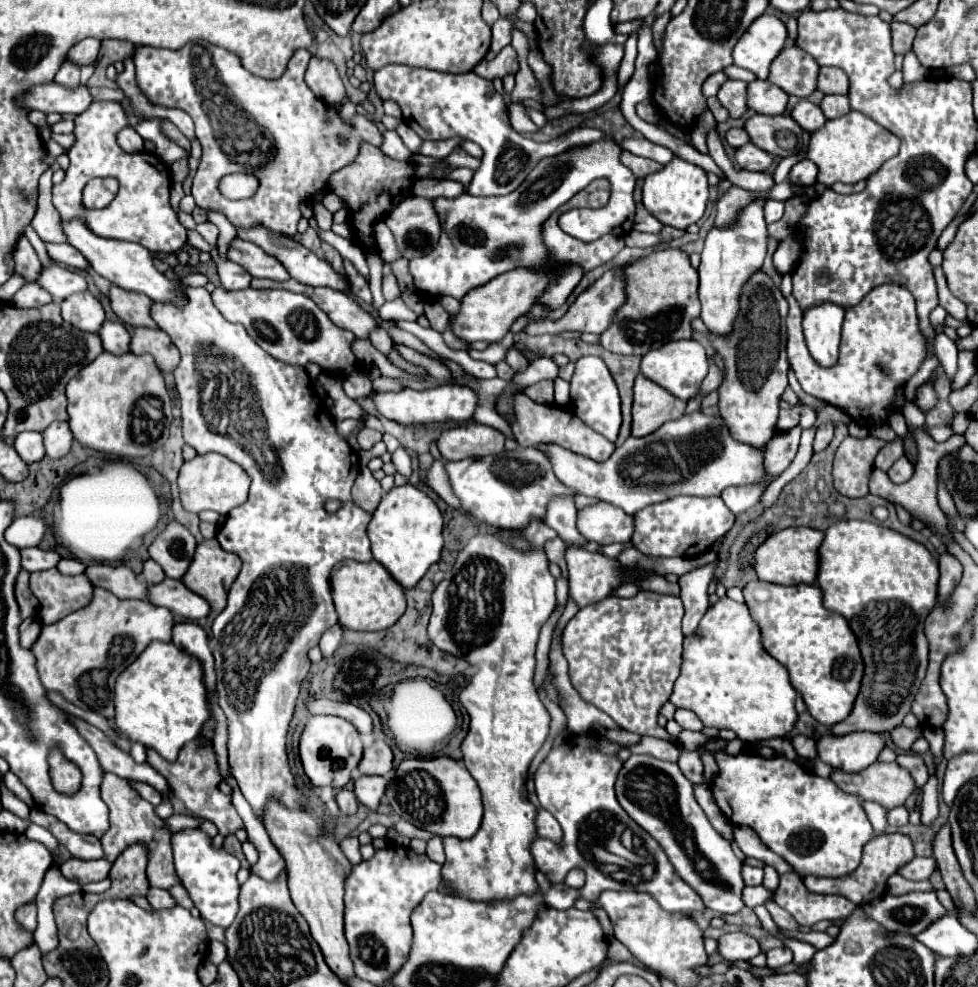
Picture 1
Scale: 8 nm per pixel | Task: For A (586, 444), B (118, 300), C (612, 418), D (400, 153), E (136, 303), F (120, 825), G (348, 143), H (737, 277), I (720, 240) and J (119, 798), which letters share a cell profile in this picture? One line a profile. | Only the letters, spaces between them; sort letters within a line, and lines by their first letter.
A
B E
C
D
F J
G
H I

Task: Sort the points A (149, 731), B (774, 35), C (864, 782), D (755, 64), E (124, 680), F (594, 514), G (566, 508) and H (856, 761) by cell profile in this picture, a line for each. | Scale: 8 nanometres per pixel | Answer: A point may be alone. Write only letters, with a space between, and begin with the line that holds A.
A E
B D
C
F
G
H

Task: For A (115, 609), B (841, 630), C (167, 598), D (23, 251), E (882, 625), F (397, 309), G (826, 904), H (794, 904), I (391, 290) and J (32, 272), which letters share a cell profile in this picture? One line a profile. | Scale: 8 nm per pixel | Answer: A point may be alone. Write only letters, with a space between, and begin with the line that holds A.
A
B
C
D J
E
F
G H
I

